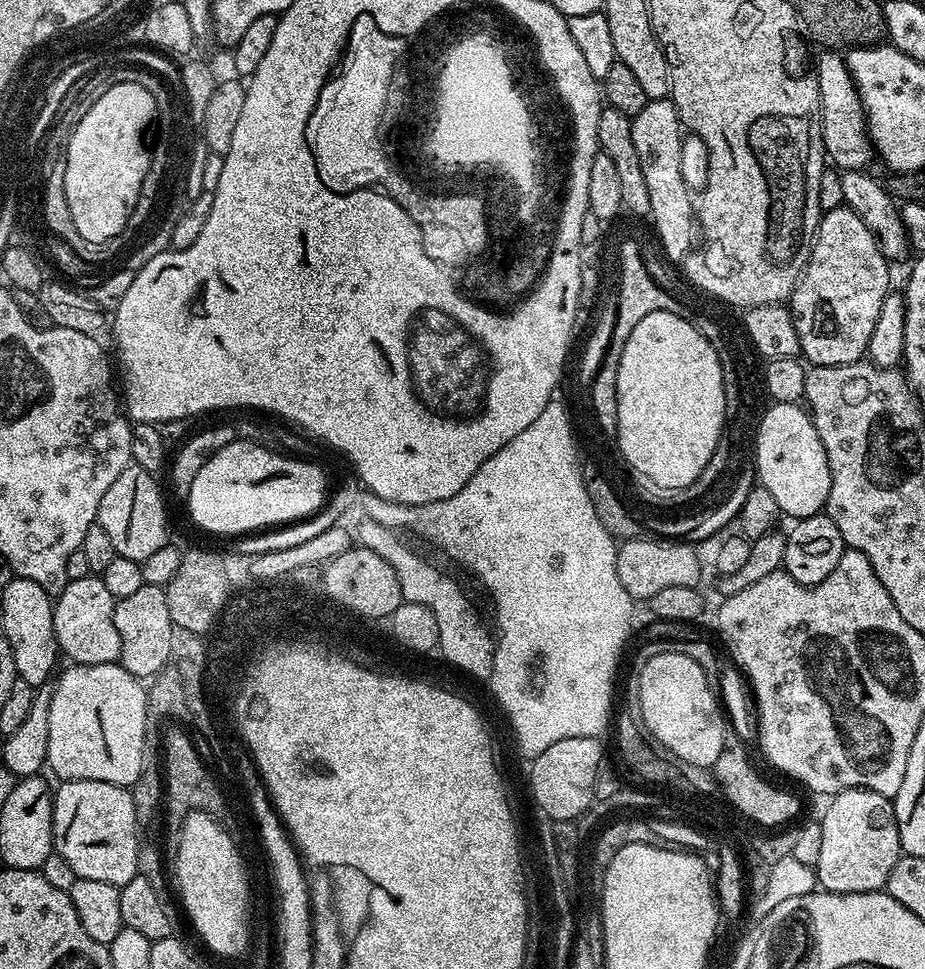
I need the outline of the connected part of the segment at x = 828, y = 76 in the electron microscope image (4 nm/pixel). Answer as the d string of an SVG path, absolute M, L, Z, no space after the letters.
M828 50L823 53L820 65L814 71L820 87L820 119L824 130L824 151L827 159L832 160L840 170L864 170L869 166L868 159L873 159L872 140L868 137L868 121L864 115L864 107L852 75L848 73L848 65L843 55Z

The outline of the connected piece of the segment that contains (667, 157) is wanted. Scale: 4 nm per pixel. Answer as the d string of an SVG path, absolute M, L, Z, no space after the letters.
M671 99L649 100L637 116L632 117L634 150L638 150L638 162L642 165L642 178L646 178L646 191L650 193L650 220L656 223L655 239L669 261L677 262L692 248L692 235L698 232L698 216L694 211L694 196L682 178L682 125L680 115Z

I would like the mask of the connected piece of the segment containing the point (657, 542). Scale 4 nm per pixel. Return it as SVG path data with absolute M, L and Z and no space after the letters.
M653 538L654 540L625 540L616 549L618 562L618 578L622 586L626 586L626 594L632 596L633 601L650 602L654 594L666 590L670 586L697 587L700 580L700 556L683 539Z

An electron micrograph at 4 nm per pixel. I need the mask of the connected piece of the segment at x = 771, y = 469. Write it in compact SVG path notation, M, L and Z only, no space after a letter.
M777 404L764 412L760 420L760 429L754 438L754 459L759 487L770 490L774 502L778 502L781 513L785 517L792 516L793 521L805 520L807 516L815 516L825 511L830 492L830 466L826 458L826 450L822 446L822 438L818 438L818 430L814 426L811 415L800 404Z

